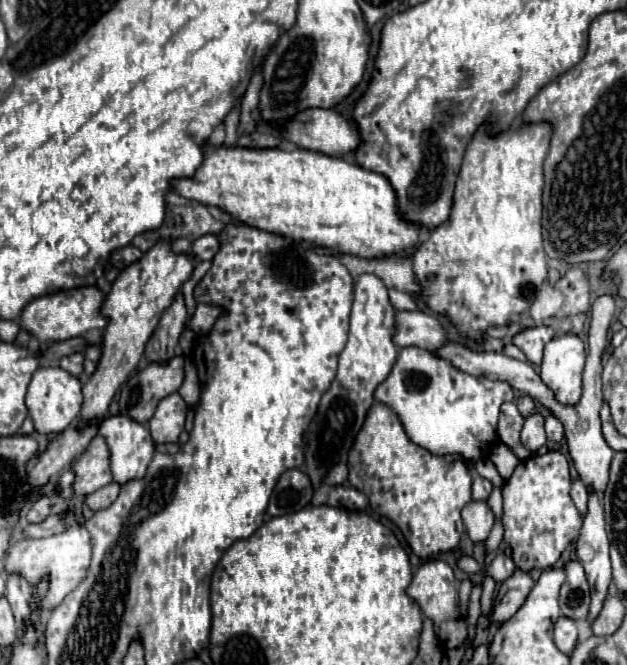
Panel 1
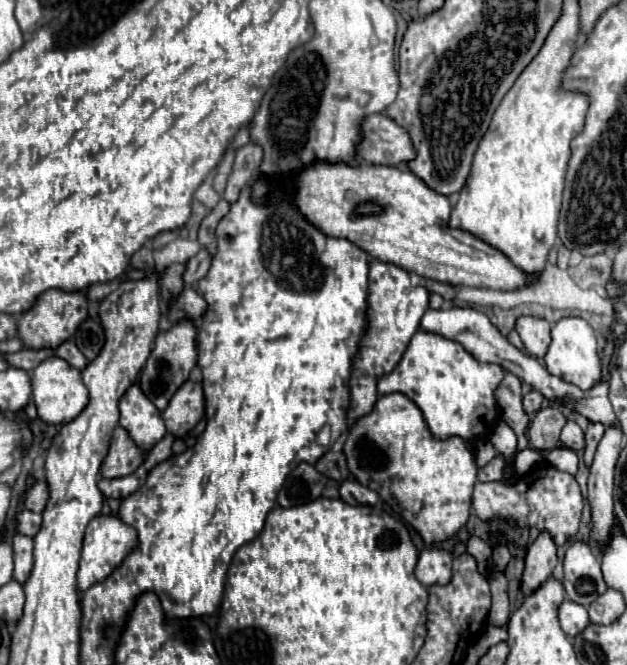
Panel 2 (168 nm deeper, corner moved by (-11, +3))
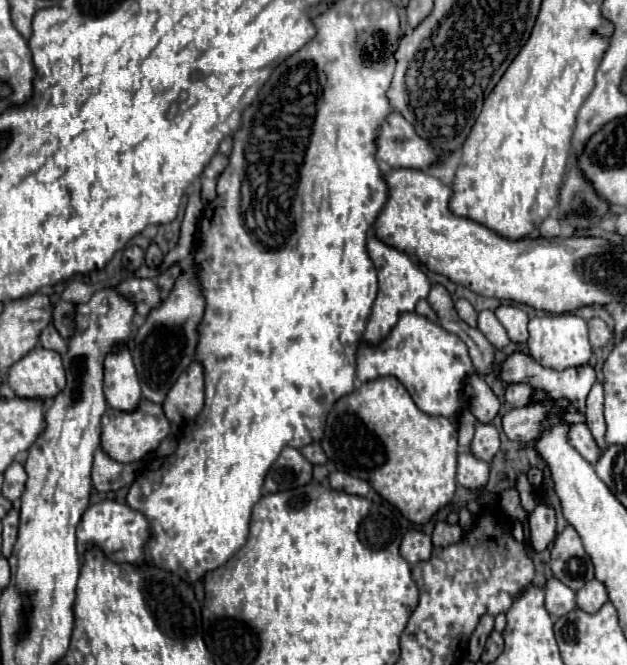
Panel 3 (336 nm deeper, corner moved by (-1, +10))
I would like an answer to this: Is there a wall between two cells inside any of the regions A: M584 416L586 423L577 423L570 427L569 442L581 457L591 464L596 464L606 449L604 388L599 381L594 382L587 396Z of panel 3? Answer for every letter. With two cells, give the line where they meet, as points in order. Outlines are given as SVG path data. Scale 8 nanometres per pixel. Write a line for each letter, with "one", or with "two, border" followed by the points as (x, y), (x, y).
A: two, border (586, 422), (592, 437), (602, 450)

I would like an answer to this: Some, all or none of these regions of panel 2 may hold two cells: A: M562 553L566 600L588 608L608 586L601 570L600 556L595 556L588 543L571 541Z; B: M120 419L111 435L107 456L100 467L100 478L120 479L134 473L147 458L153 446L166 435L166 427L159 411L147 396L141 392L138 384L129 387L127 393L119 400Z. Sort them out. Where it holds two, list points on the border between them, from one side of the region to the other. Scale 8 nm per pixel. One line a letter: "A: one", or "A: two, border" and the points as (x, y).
A: one
B: two, border (118, 426), (120, 425), (128, 436), (147, 452)

